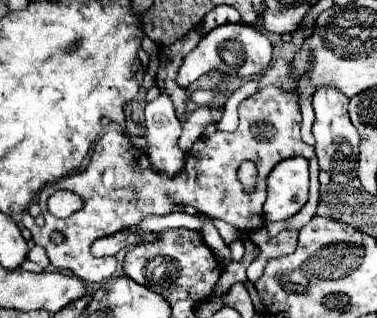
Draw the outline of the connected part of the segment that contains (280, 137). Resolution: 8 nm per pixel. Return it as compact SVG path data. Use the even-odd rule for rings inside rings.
M266 86L238 108L240 124L234 132L220 132L200 136L192 150L188 152L188 162L176 178L160 178L152 166L148 166L148 156L136 150L126 134L120 130L108 130L94 146L88 168L78 174L66 176L42 188L38 192L38 204L46 218L42 228L36 226L34 218L24 212L22 224L32 232L34 244L42 246L50 258L50 264L58 270L70 270L84 282L106 282L116 270L116 258L104 256L94 258L90 254L90 244L96 238L110 236L132 224L138 224L148 214L168 214L174 204L188 204L202 214L224 220L232 224L238 232L254 232L266 224L262 206L266 202L266 178L272 168L286 158L304 156L310 160L314 156L314 146L308 146L300 138L300 108L292 92L284 92L276 86ZM242 160L252 160L258 168L258 186L254 194L244 194L236 170ZM56 190L70 190L78 194L84 204L72 216L60 220L46 210L46 200ZM60 230L66 240L60 246L50 242L50 234Z

